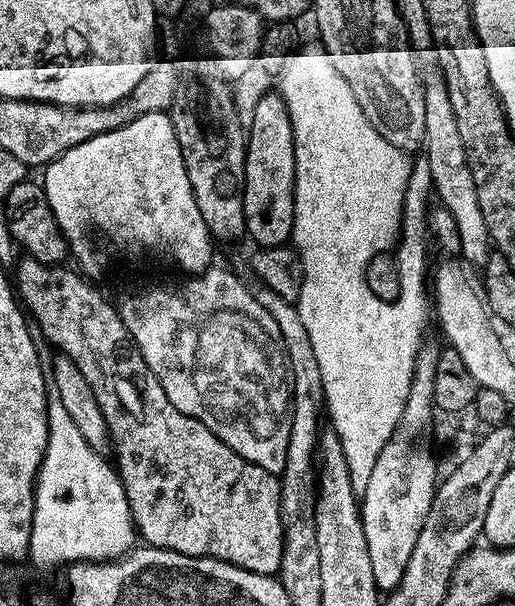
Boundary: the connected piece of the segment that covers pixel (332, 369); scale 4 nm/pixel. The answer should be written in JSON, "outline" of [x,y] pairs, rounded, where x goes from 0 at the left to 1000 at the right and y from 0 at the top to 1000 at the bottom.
{"outline":[[[623,74],[612,78],[581,76],[571,92],[551,107],[544,129],[538,132],[538,149],[548,165],[555,168],[555,178],[567,200],[567,219],[571,221],[571,384],[567,406],[577,414],[586,432],[586,470],[583,490],[577,497],[583,525],[590,530],[590,540],[598,546],[598,556],[606,561],[606,578],[614,581],[614,597],[621,601],[621,622],[629,635],[629,678],[645,696],[645,710],[656,716],[656,726],[668,744],[668,761],[676,767],[676,787],[683,790],[689,812],[699,814],[715,800],[722,787],[722,771],[730,767],[730,754],[746,734],[761,721],[777,688],[784,682],[784,668],[792,662],[792,642],[800,635],[804,604],[812,594],[812,581],[821,578],[819,556],[829,545],[831,533],[819,526],[819,507],[740,507],[742,495],[726,487],[711,464],[715,434],[722,424],[742,416],[755,416],[775,396],[775,381],[781,375],[781,340],[786,338],[786,312],[792,310],[792,295],[798,276],[798,257],[786,249],[769,246],[769,239],[746,233],[730,213],[707,193],[699,180],[699,167],[676,147],[676,134],[660,127],[652,107],[645,107],[645,94],[637,94],[633,79]]]}

